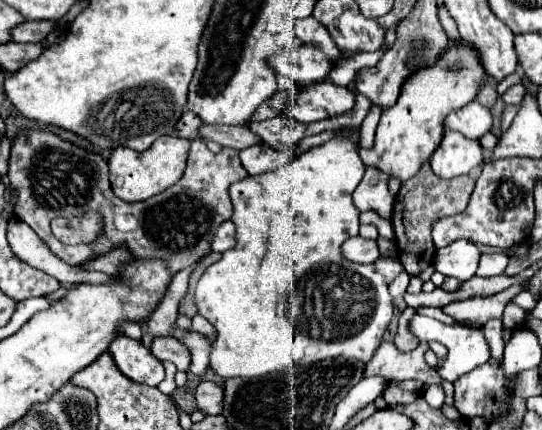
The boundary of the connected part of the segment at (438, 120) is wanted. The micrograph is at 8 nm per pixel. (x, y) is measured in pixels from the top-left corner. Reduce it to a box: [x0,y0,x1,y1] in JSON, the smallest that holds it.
[358,39,488,181]

